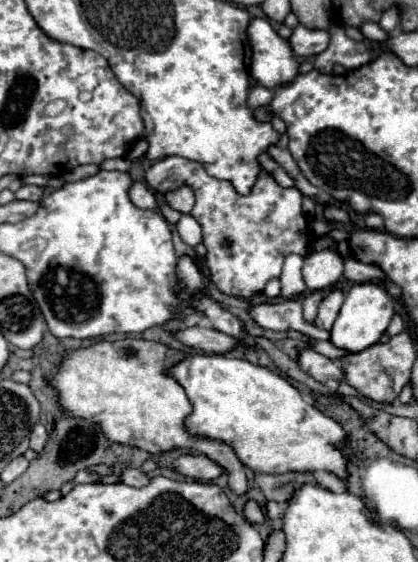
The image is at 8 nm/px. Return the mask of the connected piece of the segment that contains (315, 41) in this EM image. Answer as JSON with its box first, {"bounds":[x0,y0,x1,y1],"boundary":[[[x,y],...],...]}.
{"bounds":[289,26,329,56],"boundary":[[[297,26],[289,38],[291,50],[295,56],[317,56],[329,44],[329,34],[325,30],[309,30],[305,26]]]}

